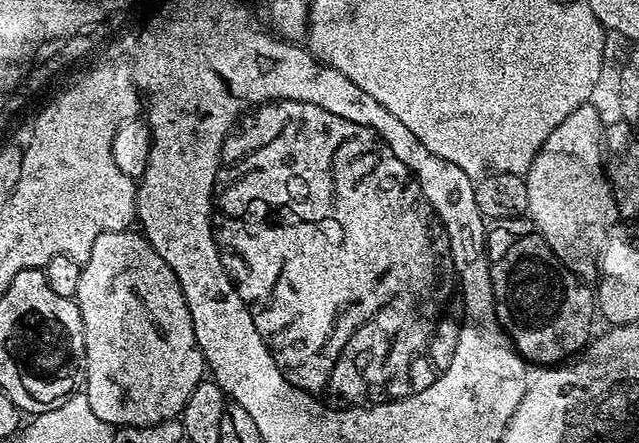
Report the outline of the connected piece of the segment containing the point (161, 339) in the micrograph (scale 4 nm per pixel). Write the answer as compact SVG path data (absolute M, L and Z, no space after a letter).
M138 231L125 233L101 233L92 243L92 251L82 265L80 275L80 291L77 295L78 310L84 323L84 392L88 399L88 407L96 415L96 419L104 419L111 427L124 425L151 425L161 421L175 420L188 403L192 391L203 381L207 372L206 361L202 358L202 348L196 343L196 331L192 327L192 315L188 311L188 303L184 299L184 291L168 263L150 246L150 242Z

